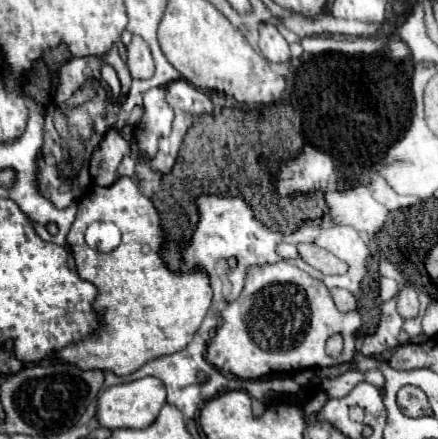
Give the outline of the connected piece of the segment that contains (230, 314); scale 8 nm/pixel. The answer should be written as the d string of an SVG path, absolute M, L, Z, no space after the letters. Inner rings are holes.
M280 260L276 264L252 266L252 270L248 270L240 298L230 302L220 314L206 358L218 370L244 380L256 380L270 372L298 372L316 366L336 366L352 360L356 352L354 332L358 328L360 314L356 310L338 312L330 290L322 280L316 280L294 264ZM334 334L342 334L344 338L344 350L338 358L330 358L324 352L326 340Z

